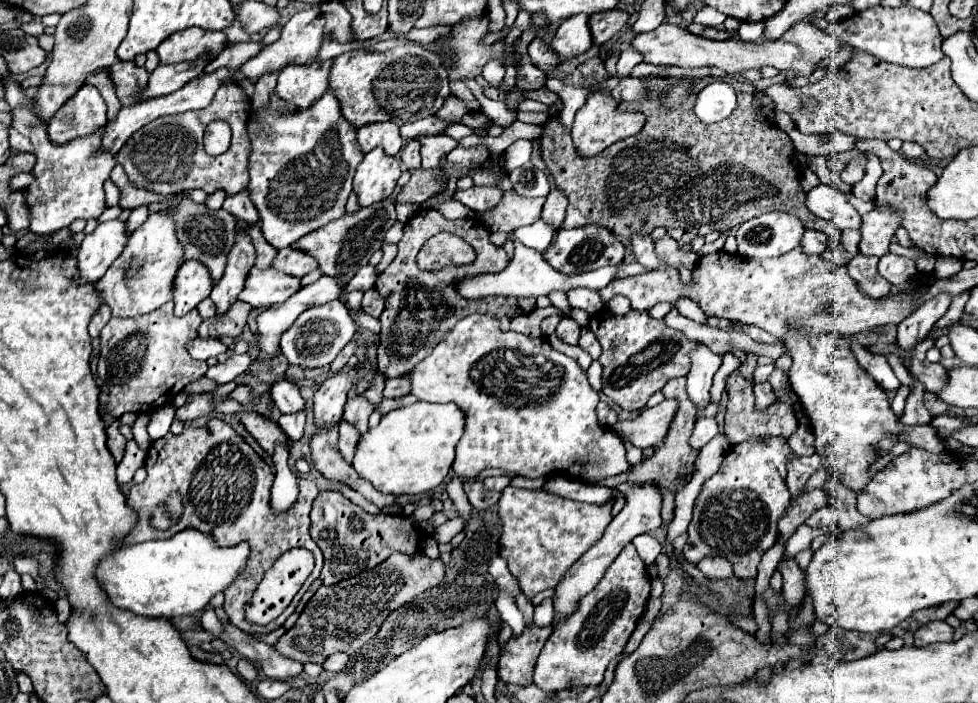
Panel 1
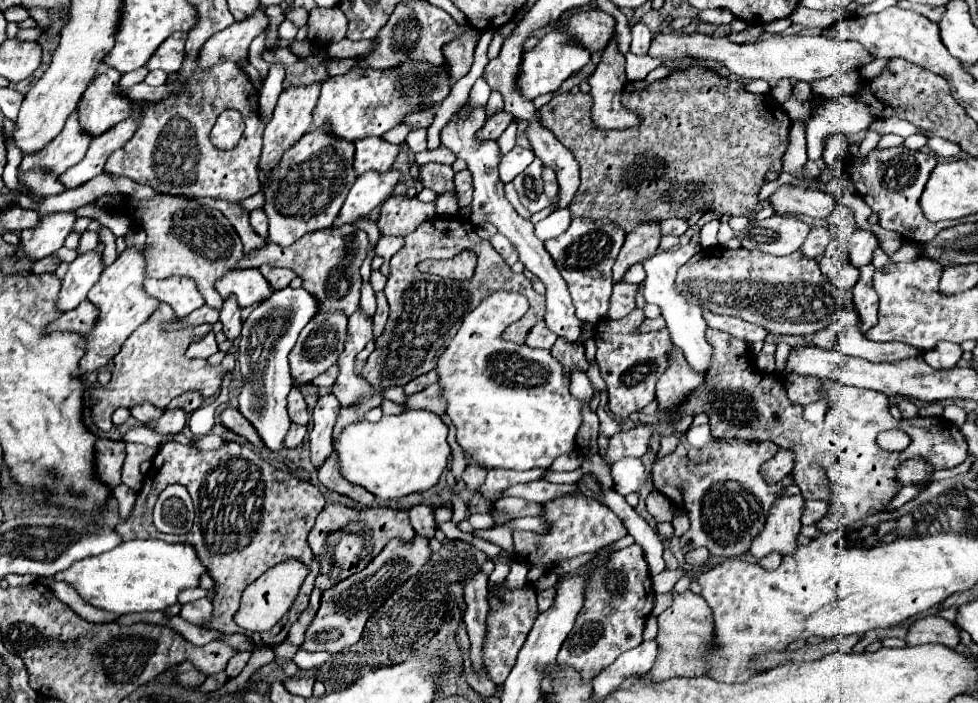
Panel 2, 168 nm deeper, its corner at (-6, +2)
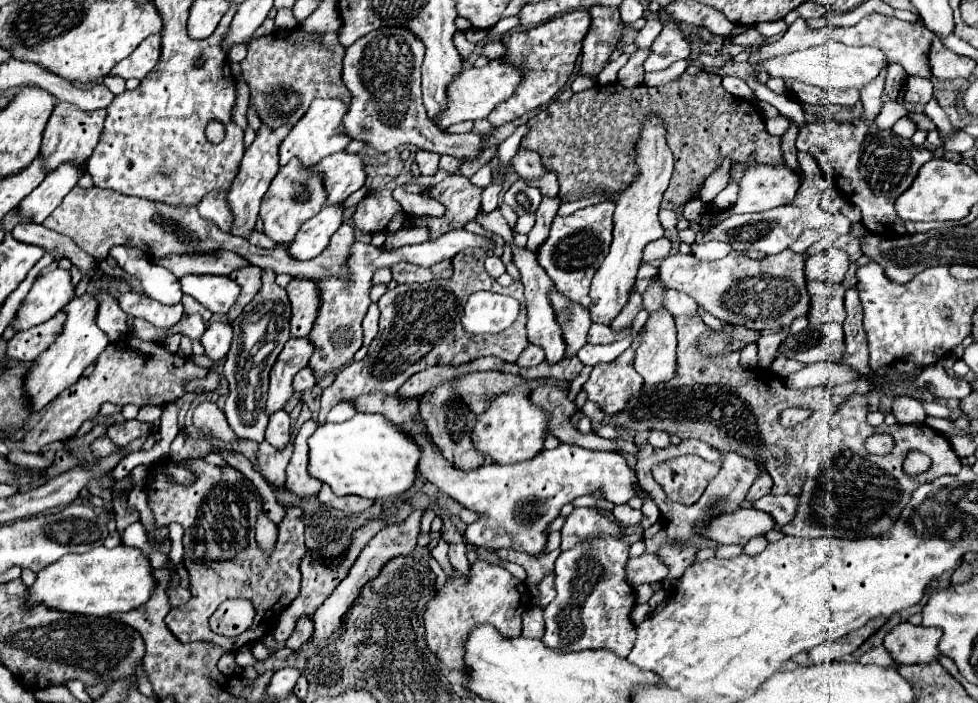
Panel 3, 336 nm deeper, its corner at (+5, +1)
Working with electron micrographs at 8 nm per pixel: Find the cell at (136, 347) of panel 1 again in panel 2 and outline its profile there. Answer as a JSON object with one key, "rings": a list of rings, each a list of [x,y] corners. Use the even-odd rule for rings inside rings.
{"rings":[[[159,304],[147,322],[143,322],[121,346],[119,354],[113,358],[113,374],[107,386],[89,392],[93,422],[101,430],[111,430],[111,416],[117,408],[133,408],[141,402],[149,402],[157,408],[165,408],[173,398],[189,390],[199,390],[203,396],[213,396],[221,386],[221,374],[233,370],[236,365],[236,354],[228,353],[219,366],[211,366],[207,360],[191,360],[185,356],[185,350],[193,336],[213,330],[213,324],[183,326],[179,330],[165,330],[169,324],[177,324],[179,318],[171,312],[169,304]]]}

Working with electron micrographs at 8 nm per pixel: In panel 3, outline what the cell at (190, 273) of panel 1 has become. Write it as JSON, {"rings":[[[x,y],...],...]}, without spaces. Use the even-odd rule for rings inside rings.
{"rings":[[[136,291],[122,293],[118,299],[118,305],[126,315],[140,317],[158,329],[174,327],[184,315],[182,303],[168,307],[168,305],[162,305],[162,303],[150,299],[148,295],[138,295]]]}

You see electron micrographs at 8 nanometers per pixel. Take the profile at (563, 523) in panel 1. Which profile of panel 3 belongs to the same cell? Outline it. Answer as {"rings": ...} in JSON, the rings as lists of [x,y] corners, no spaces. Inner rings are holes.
{"rings":[[[586,507],[574,509],[562,527],[562,547],[560,549],[566,551],[574,547],[576,543],[580,543],[582,539],[596,537],[596,535],[618,537],[620,527],[612,519],[602,515],[598,509],[586,509]]]}

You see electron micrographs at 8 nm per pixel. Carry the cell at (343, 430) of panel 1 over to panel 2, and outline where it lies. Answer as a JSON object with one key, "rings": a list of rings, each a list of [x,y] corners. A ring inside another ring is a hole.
{"rings":[[[435,218],[435,220],[427,220],[423,222],[417,230],[413,230],[411,234],[405,236],[405,246],[391,258],[389,262],[389,280],[387,280],[387,286],[385,286],[385,294],[387,294],[387,300],[389,300],[389,306],[391,306],[391,314],[389,314],[389,320],[387,320],[387,326],[383,330],[383,334],[375,340],[375,350],[371,352],[371,356],[367,358],[367,364],[361,372],[363,378],[369,380],[369,384],[373,386],[375,394],[373,398],[365,400],[365,402],[359,402],[351,408],[341,408],[339,412],[339,418],[337,418],[337,424],[335,424],[335,436],[339,436],[339,432],[343,428],[347,428],[349,424],[357,422],[357,420],[363,420],[365,418],[365,412],[369,412],[371,408],[379,406],[381,404],[381,396],[379,396],[379,390],[381,388],[387,388],[387,386],[405,386],[409,380],[433,370],[437,366],[437,358],[439,354],[443,352],[443,348],[447,348],[447,344],[451,342],[451,338],[455,336],[455,332],[459,330],[459,324],[463,320],[463,316],[473,310],[477,306],[477,302],[483,302],[487,296],[491,296],[493,292],[519,292],[519,294],[525,294],[529,298],[529,314],[521,318],[521,322],[515,322],[507,328],[505,332],[505,340],[513,340],[513,342],[525,342],[525,336],[527,332],[543,320],[545,316],[545,296],[533,292],[533,288],[525,288],[525,282],[521,282],[523,276],[515,276],[511,272],[511,268],[505,264],[503,256],[491,246],[489,240],[483,240],[477,232],[475,232],[475,226],[469,222],[469,220],[463,220],[463,218]],[[464,250],[475,250],[477,252],[477,268],[475,268],[475,274],[473,278],[469,280],[447,280],[447,278],[439,278],[439,276],[431,276],[431,274],[423,274],[417,270],[417,264],[421,260],[432,258],[449,258],[459,255]]]}

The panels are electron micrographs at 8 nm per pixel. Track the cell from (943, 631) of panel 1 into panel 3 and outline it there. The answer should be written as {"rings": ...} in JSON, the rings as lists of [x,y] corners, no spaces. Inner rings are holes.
{"rings":[[[900,623],[884,637],[882,645],[898,665],[930,663],[936,661],[936,657],[940,655],[938,651],[940,637],[942,631],[936,627]]]}

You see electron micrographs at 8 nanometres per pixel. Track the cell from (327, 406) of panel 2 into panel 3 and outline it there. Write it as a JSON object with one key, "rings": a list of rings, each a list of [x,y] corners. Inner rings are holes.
{"rings":[[[306,421],[294,441],[294,453],[286,469],[286,487],[300,499],[314,499],[322,487],[320,481],[312,479],[306,471],[308,467],[308,437],[316,431],[316,421]]]}

